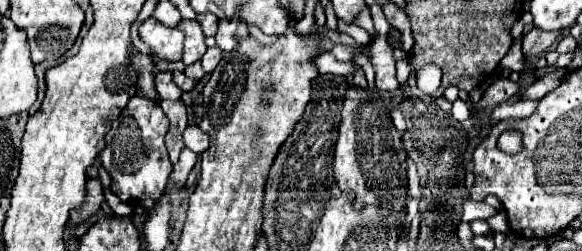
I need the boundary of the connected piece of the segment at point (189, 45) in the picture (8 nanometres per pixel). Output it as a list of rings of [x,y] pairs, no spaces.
[[[181,21],[177,25],[185,33],[185,47],[183,47],[183,63],[191,65],[203,57],[203,51],[207,49],[205,45],[205,35],[201,31],[201,25],[197,21]]]

